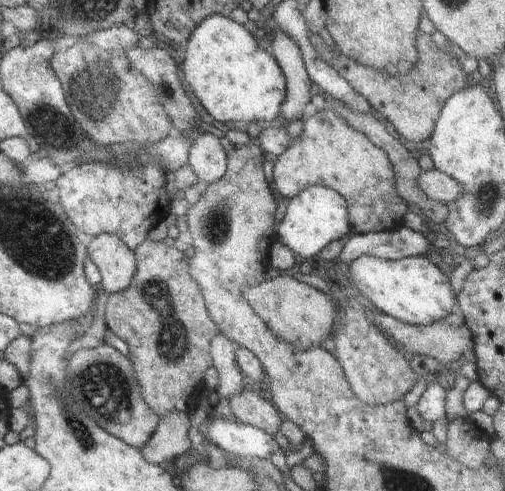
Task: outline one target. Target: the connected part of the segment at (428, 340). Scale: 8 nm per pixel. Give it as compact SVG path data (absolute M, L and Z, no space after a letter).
M377 310L374 312L373 318L383 333L386 336L391 336L397 345L405 346L406 350L411 351L413 355L431 356L431 358L435 358L445 365L449 362L455 362L467 350L474 348L473 333L464 323L450 325L447 322L441 322L430 325L412 325L385 315L383 312L377 312Z

